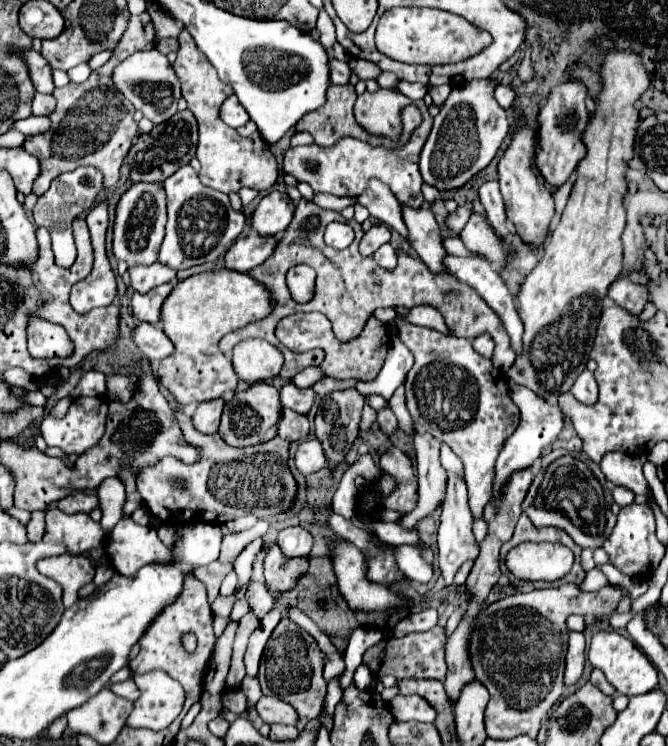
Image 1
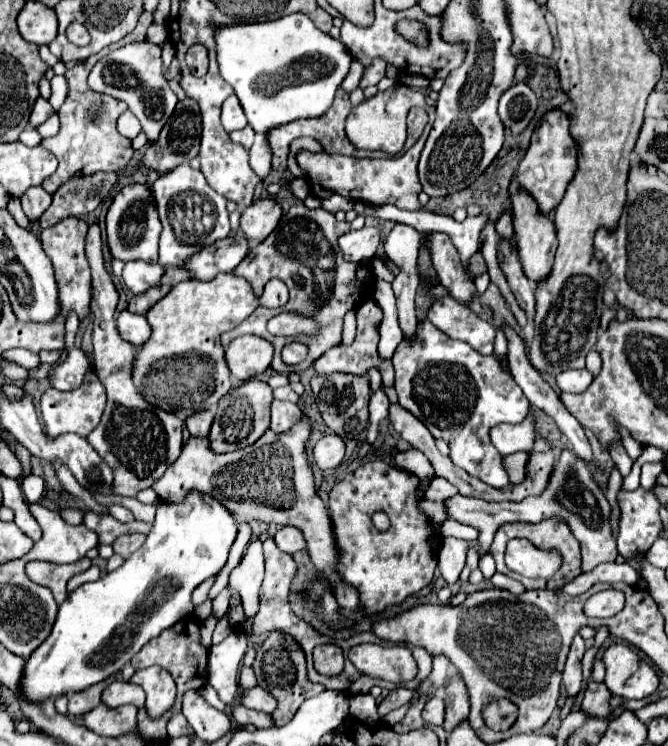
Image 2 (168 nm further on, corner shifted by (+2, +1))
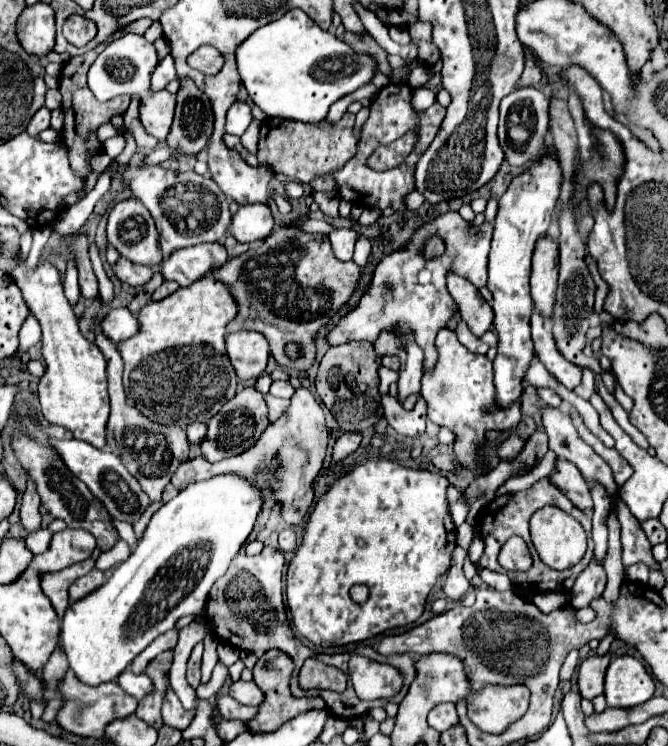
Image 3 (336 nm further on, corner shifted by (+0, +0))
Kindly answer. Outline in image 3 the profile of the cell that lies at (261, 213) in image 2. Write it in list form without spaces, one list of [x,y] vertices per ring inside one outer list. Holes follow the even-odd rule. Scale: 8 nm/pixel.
[[[250,204],[240,206],[240,210],[232,216],[230,234],[238,242],[260,242],[264,240],[274,228],[272,212],[266,204]]]

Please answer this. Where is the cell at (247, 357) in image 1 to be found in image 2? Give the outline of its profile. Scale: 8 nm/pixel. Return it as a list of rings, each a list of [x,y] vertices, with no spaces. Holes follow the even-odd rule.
[[[258,335],[236,337],[226,347],[226,361],[236,381],[248,381],[262,375],[272,361],[272,343]]]

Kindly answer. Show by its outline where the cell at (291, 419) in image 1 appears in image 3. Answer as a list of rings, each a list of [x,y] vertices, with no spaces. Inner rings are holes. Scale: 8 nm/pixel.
[[[266,394],[266,404],[268,404],[268,410],[270,410],[270,422],[276,422],[280,416],[286,414],[290,400],[282,400],[282,398],[274,398],[274,396]]]

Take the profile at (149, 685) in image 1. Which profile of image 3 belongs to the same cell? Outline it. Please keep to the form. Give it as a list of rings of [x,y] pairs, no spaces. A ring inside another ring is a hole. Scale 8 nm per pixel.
[[[130,670],[122,672],[122,676],[118,676],[118,684],[138,700],[146,698],[154,690],[154,682],[146,674],[132,674]]]

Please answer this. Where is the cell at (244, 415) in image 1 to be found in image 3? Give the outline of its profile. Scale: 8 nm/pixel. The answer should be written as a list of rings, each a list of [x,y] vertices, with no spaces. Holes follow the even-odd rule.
[[[254,386],[240,390],[232,400],[228,400],[220,412],[216,416],[212,416],[212,420],[208,422],[208,434],[202,442],[202,456],[210,462],[218,462],[230,456],[236,456],[244,450],[248,450],[258,438],[260,434],[266,430],[268,426],[268,406],[264,400],[264,394],[258,392]]]

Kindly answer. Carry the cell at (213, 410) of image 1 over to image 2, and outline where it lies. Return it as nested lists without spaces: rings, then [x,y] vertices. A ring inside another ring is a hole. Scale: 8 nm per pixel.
[[[200,411],[200,413],[194,413],[186,419],[186,429],[190,431],[192,437],[206,437],[210,433],[210,425],[212,425],[210,411]]]

